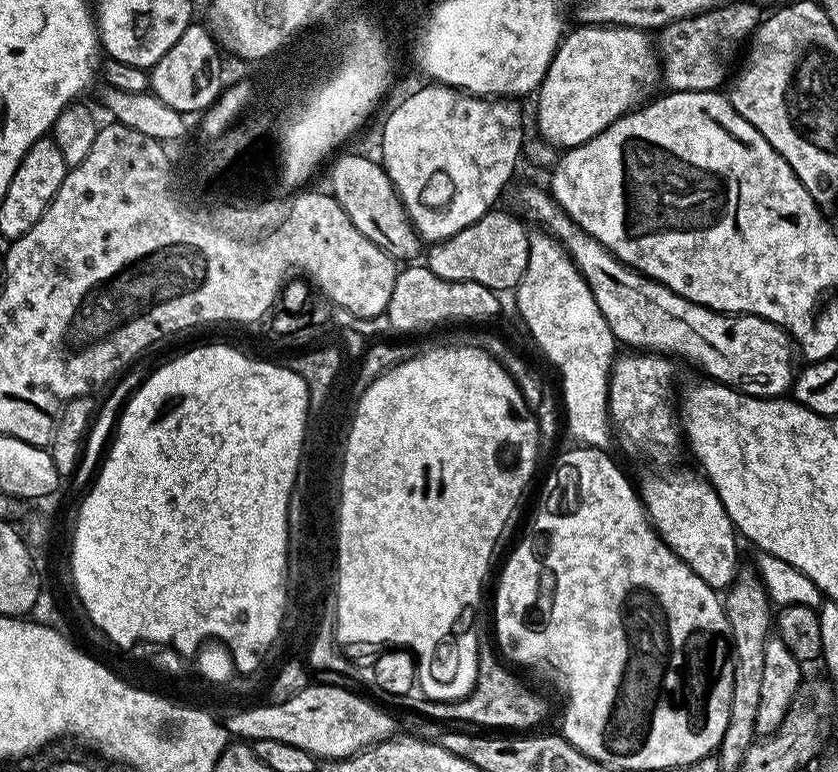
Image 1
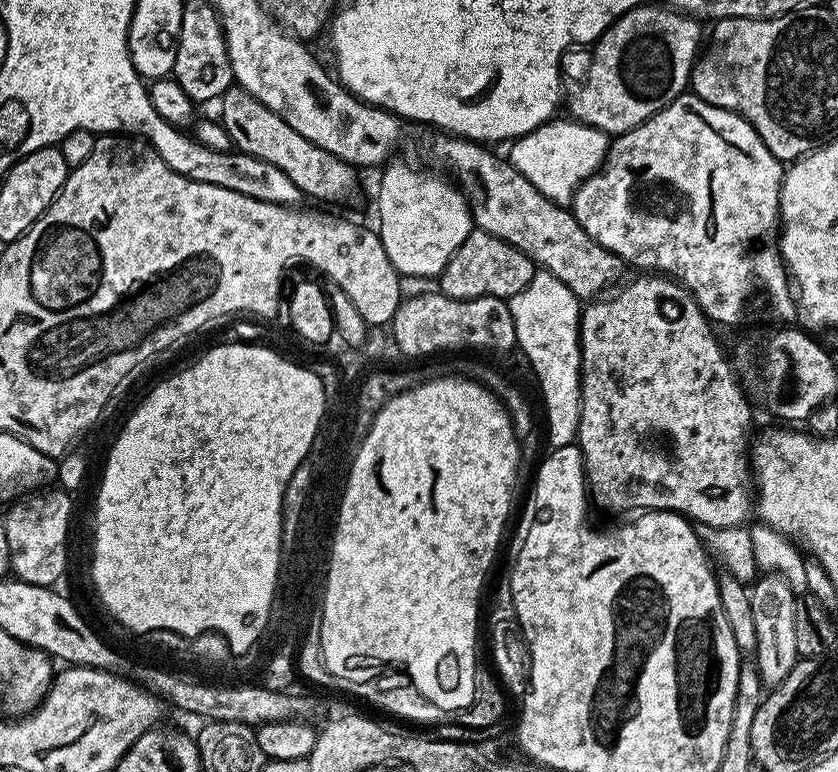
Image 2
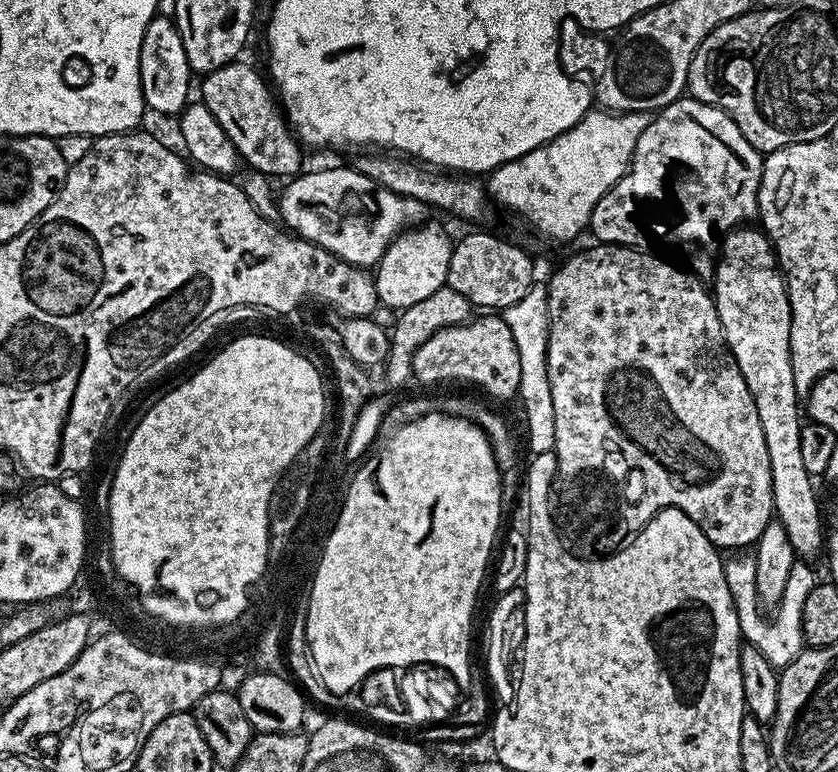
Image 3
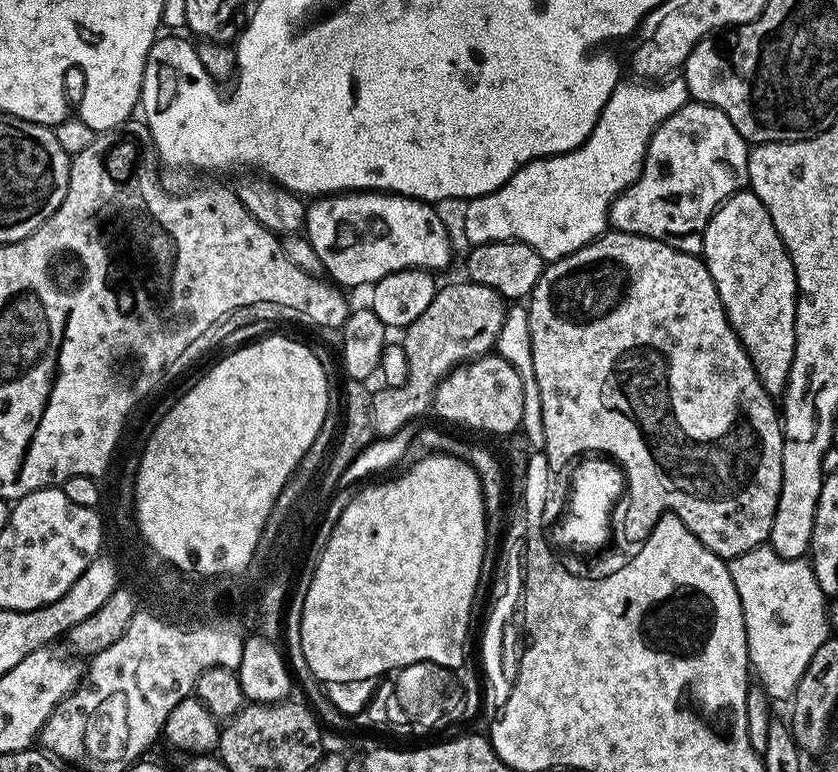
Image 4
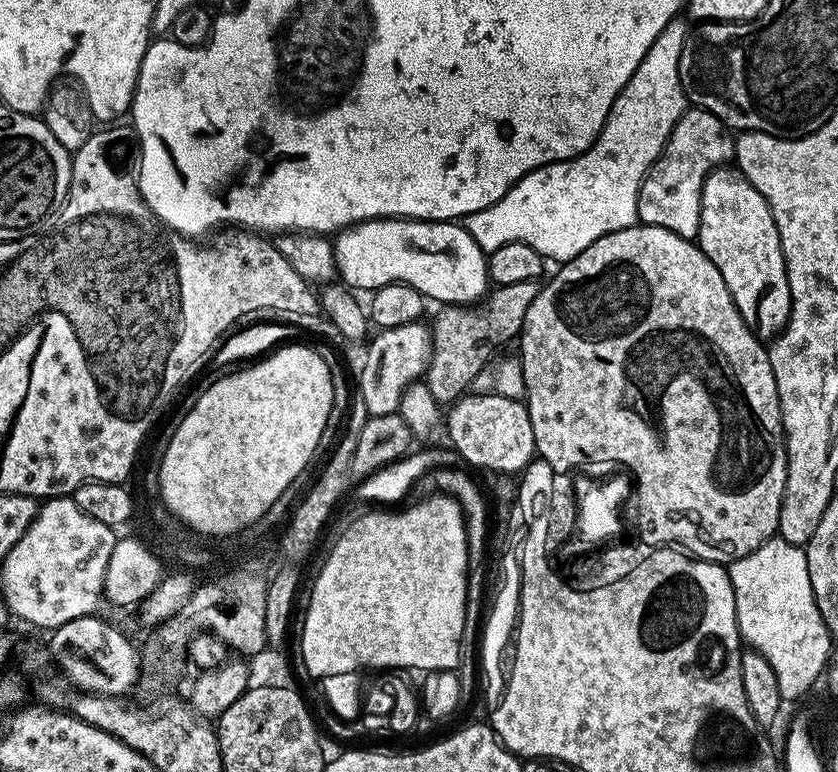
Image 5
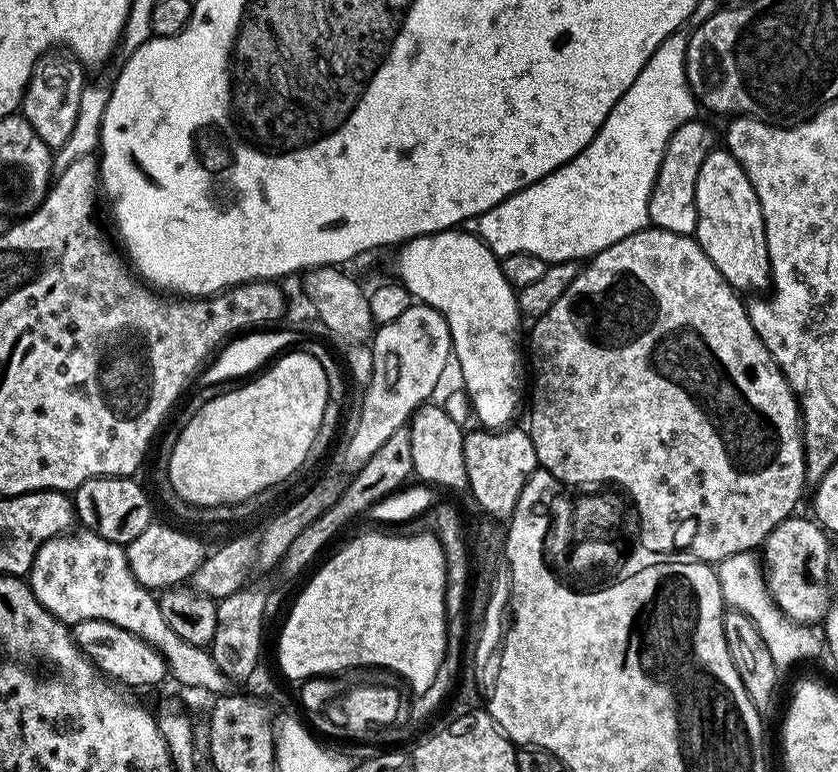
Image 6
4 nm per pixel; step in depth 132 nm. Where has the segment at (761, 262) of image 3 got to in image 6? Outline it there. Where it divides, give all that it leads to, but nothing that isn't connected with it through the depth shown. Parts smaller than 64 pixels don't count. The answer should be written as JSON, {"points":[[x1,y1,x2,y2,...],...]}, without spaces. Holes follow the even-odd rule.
{"points":[[713,150,706,154,696,179,696,231,694,239,700,249,718,266,726,282,741,293,760,294,772,278,769,250,766,246,765,219,761,203,750,190,720,192,720,156]]}

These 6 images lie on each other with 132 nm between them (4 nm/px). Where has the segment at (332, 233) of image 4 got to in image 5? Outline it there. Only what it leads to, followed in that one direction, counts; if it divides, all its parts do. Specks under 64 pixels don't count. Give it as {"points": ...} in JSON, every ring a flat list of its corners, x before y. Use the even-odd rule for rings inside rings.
{"points":[[365,220,348,228,334,240,336,270,339,279,349,289,368,288,375,290,387,284,408,284,421,292,429,301,441,300,441,305,467,304,469,306,484,299,490,288,488,262,474,238,470,237,463,223,447,220]]}

